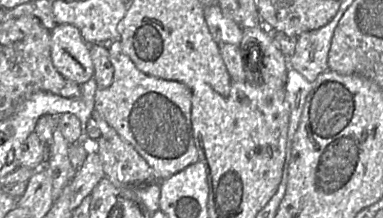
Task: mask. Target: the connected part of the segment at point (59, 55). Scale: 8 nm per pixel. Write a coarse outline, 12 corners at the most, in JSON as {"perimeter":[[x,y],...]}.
{"perimeter":[[57,24],[52,63],[82,85],[94,77],[90,45],[75,26]]}

